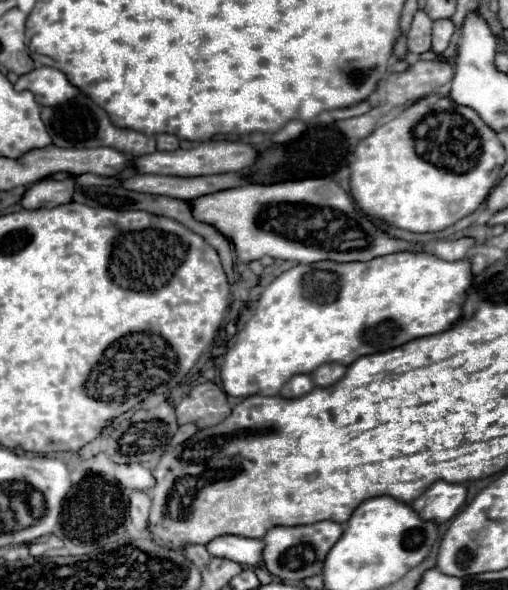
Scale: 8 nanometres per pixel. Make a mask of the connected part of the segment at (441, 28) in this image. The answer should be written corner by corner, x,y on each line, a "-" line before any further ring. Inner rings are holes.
448,18
446,20
436,20
434,22
434,36
432,36
432,44
434,44
432,50
436,54
442,54
448,48
454,32
456,32
456,26
454,26
452,20
448,20

